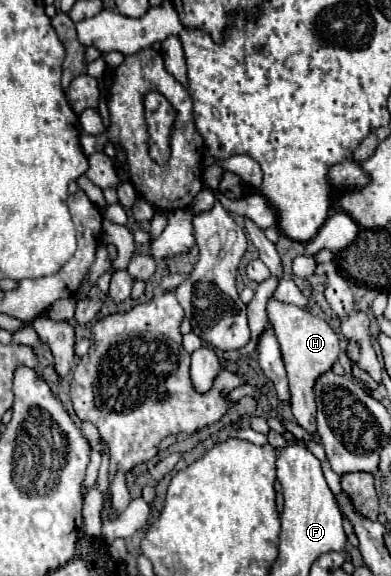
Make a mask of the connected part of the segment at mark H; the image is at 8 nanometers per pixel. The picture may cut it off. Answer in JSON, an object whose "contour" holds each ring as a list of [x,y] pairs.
{"contour":[[[276,298],[268,300],[268,318],[272,322],[274,334],[282,348],[282,358],[286,364],[286,374],[288,374],[288,384],[290,384],[292,414],[304,430],[316,432],[314,384],[322,374],[330,372],[332,366],[338,362],[340,338],[322,318],[312,316],[308,310],[304,310],[296,304],[286,304]]]}

